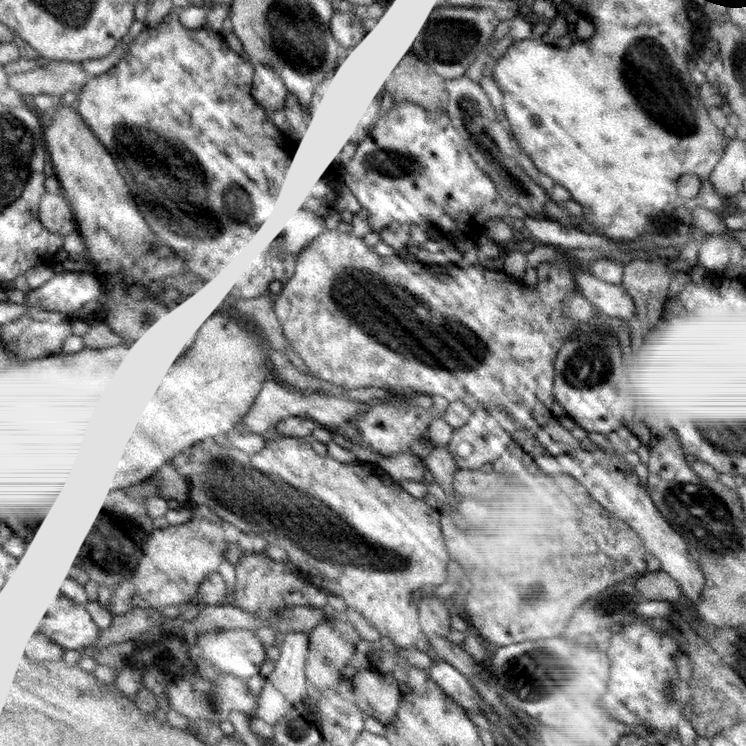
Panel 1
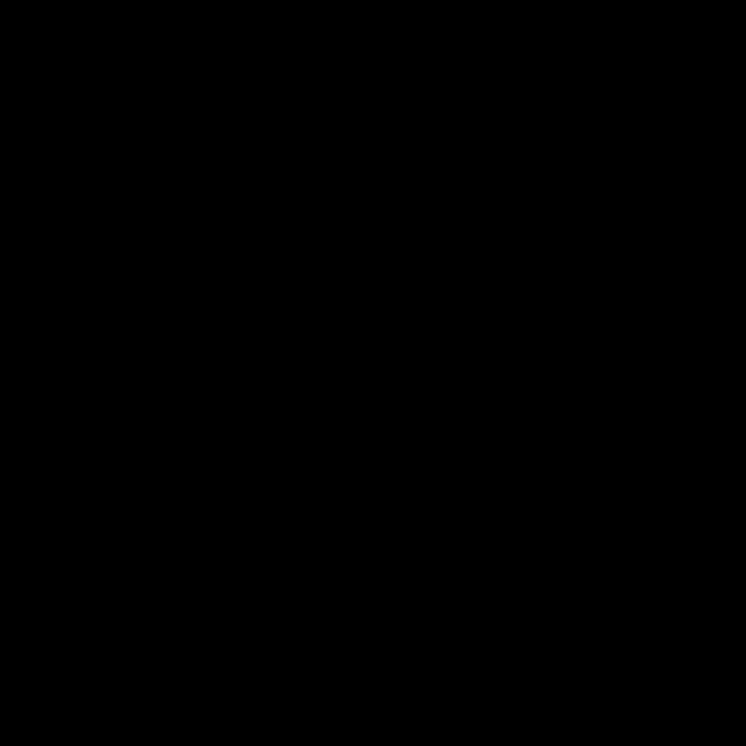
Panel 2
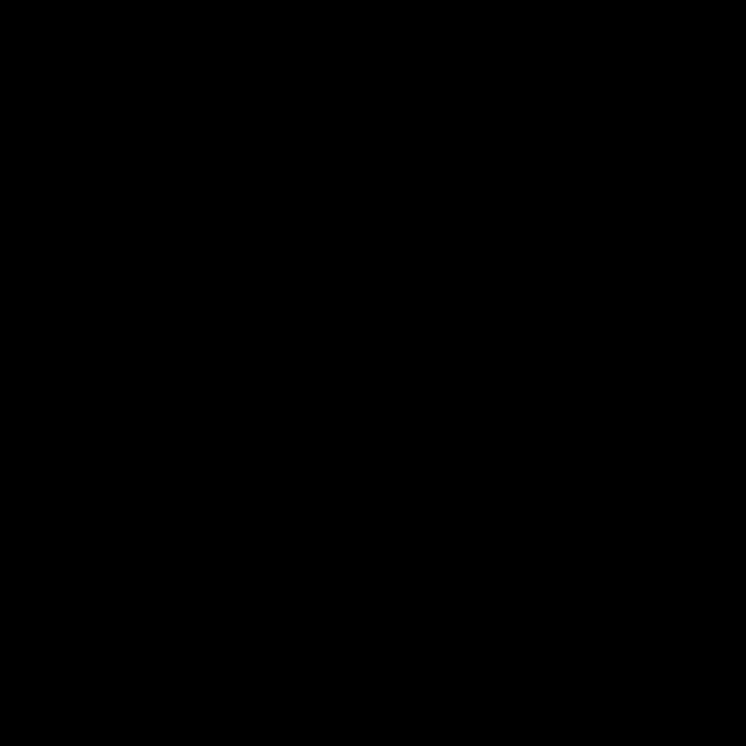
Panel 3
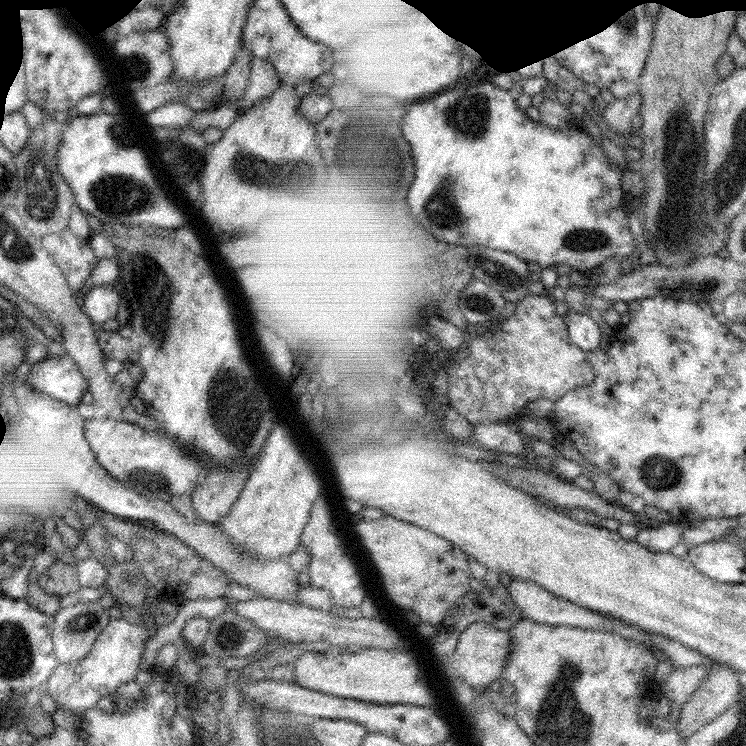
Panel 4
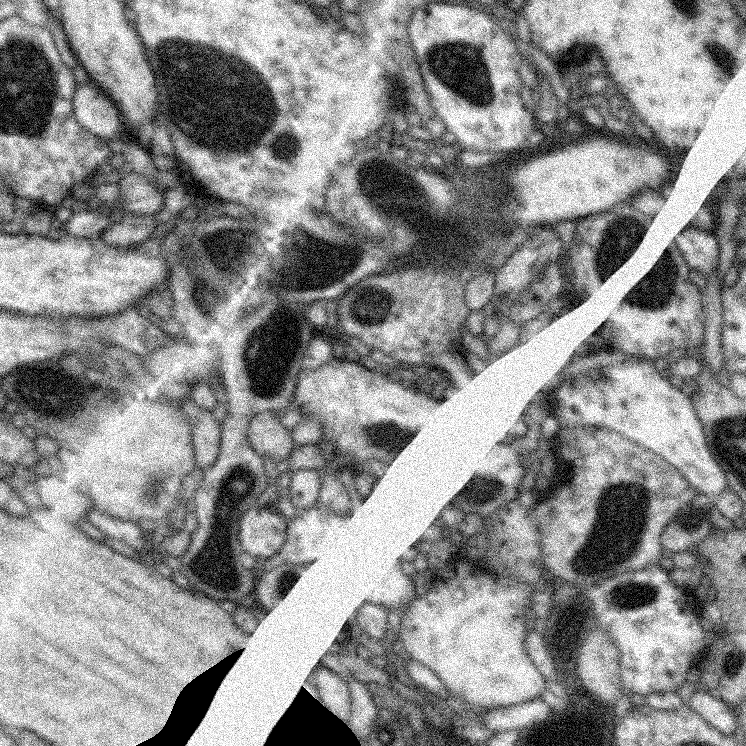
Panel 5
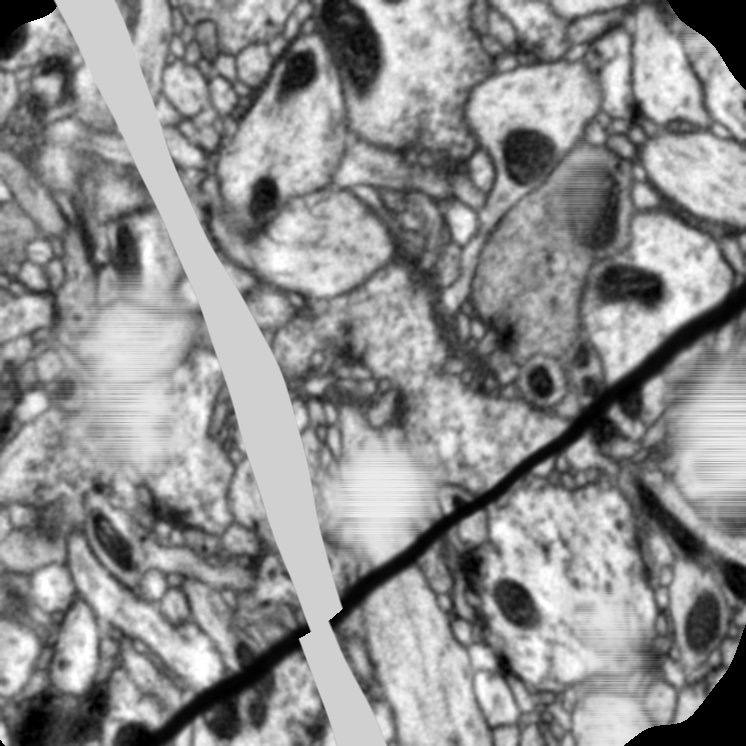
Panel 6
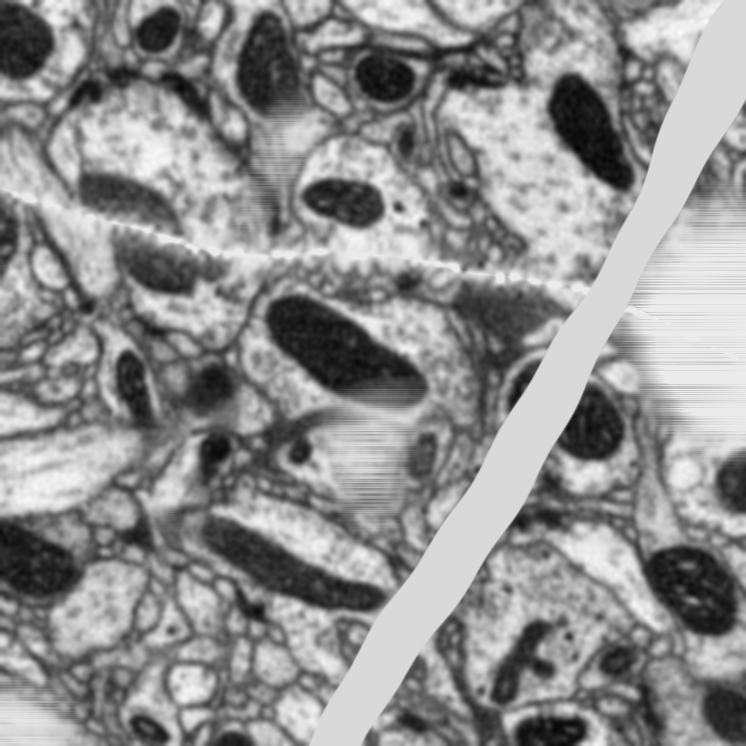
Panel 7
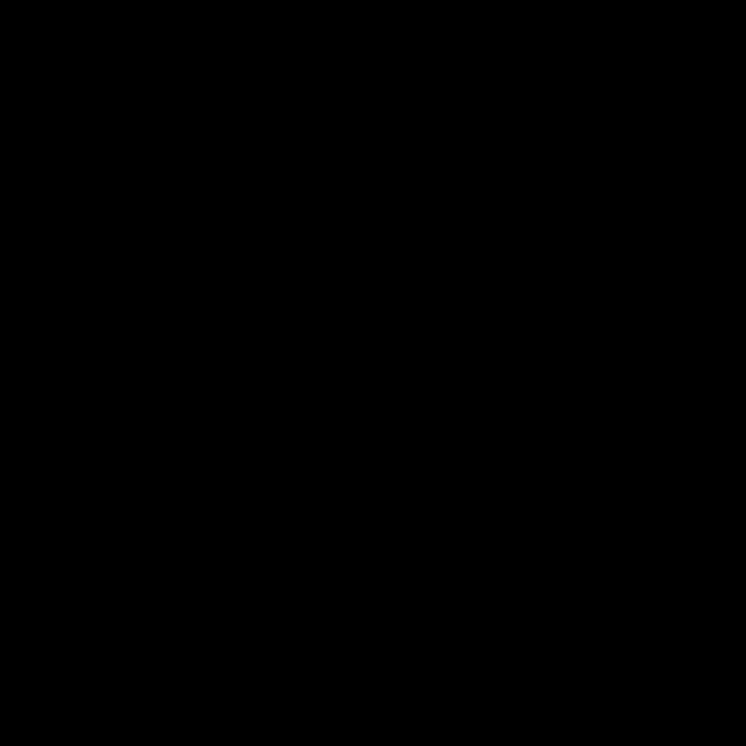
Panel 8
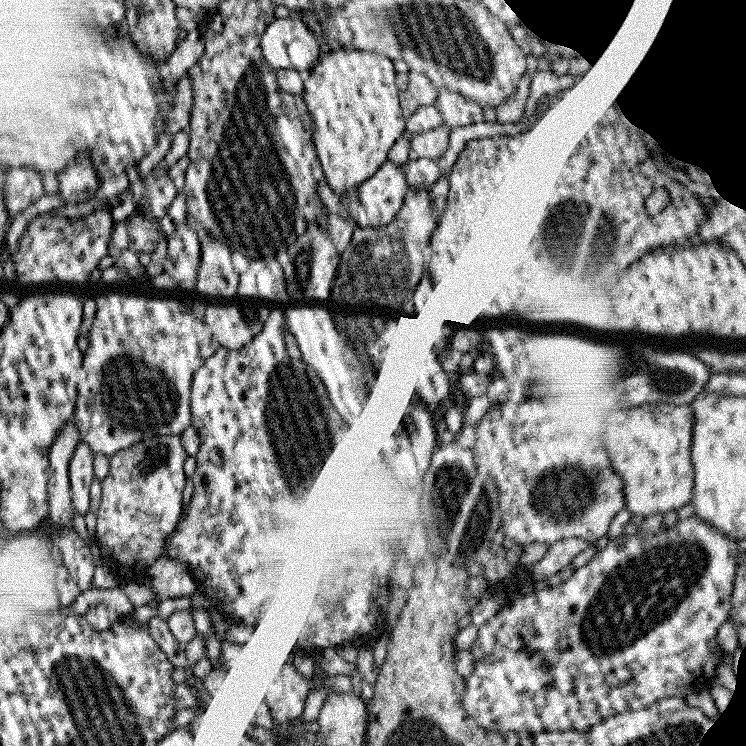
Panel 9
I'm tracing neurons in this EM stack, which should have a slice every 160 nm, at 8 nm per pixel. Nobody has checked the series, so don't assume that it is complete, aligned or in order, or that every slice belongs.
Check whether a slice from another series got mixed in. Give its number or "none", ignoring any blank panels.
9

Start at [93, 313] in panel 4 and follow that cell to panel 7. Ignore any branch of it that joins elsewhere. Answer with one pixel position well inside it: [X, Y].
[49, 270]

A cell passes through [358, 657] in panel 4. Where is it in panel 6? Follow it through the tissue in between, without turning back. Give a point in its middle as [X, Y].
[125, 547]

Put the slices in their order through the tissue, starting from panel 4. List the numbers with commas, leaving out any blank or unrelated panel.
4, 6, 1, 7, 5

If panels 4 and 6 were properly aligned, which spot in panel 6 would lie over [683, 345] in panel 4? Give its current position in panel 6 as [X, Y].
[602, 534]

